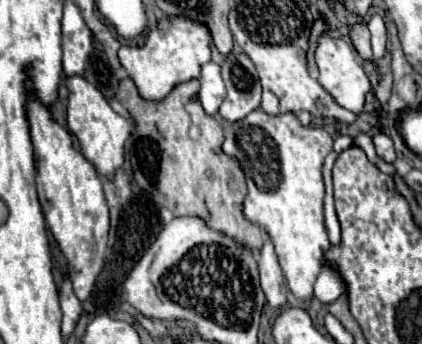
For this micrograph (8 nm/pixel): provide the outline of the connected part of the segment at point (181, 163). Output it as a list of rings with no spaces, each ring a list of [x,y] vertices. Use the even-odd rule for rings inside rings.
[[[129,77],[119,83],[117,99],[137,121],[127,151],[133,177],[141,189],[149,191],[151,197],[171,209],[173,215],[207,217],[213,229],[229,237],[239,237],[243,245],[259,249],[259,245],[263,245],[263,231],[243,217],[243,199],[247,195],[245,173],[237,159],[223,153],[223,127],[203,111],[197,95],[199,87],[195,79],[179,83],[163,101],[141,99]]]

